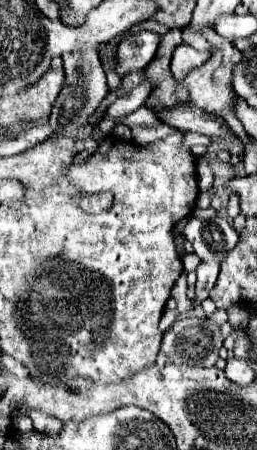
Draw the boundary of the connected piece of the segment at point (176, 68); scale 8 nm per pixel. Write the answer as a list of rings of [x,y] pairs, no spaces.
[[[188,44],[176,46],[176,50],[172,52],[172,62],[170,62],[170,70],[174,74],[174,80],[176,82],[184,80],[190,70],[202,66],[208,58],[210,58],[210,52],[200,52]]]

